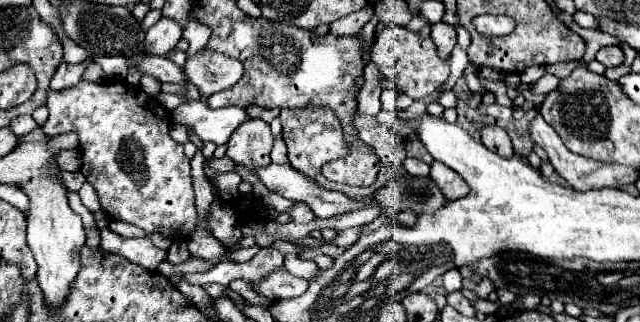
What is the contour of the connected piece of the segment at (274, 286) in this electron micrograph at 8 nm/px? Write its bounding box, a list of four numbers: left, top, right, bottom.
[254,269,308,301]

